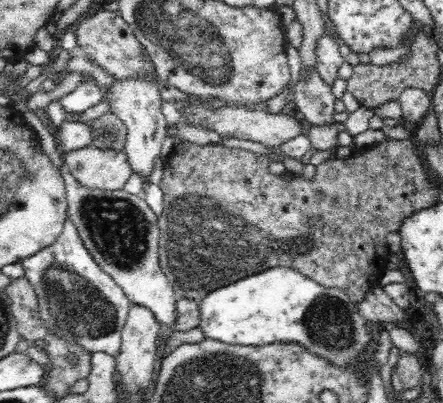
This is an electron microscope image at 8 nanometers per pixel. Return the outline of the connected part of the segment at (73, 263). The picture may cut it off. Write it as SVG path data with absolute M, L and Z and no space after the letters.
M69 216L66 218L63 232L56 242L28 258L22 259L21 264L26 279L30 281L36 291L40 317L54 335L74 341L91 353L106 352L106 354L116 356L120 352L122 332L132 303L124 294L122 287L116 284L116 281L107 272L104 272L94 257L88 253L76 227L70 222Z

